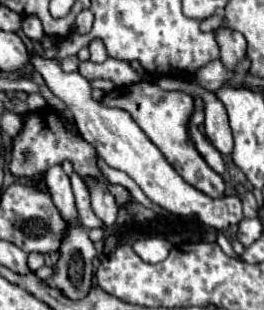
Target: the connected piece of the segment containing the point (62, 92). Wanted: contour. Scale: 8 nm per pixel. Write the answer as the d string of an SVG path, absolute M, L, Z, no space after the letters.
M34 57L32 63L36 71L44 77L48 89L58 99L62 99L66 107L72 111L82 139L90 143L110 167L120 169L126 175L130 175L138 183L138 187L146 193L148 199L152 199L154 203L158 203L172 215L196 217L200 223L214 227L218 231L224 231L230 225L238 225L244 219L242 199L238 195L212 199L206 193L192 187L190 183L186 183L178 175L178 171L174 171L174 167L166 163L166 157L162 155L162 151L154 147L154 143L144 135L144 131L134 123L134 119L126 111L106 107L104 103L98 103L92 99L92 89L88 87L88 79L84 79L78 71L64 73L60 69L60 63L56 63L54 59L44 59L44 57Z

